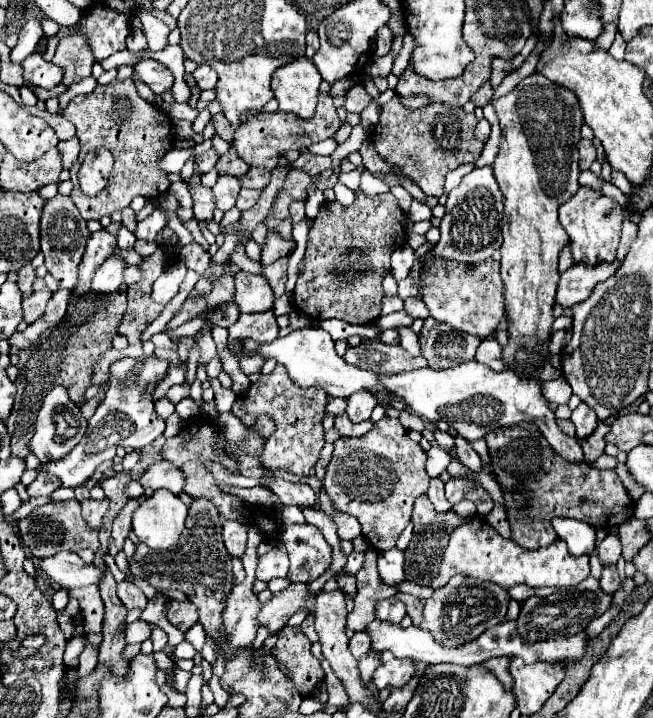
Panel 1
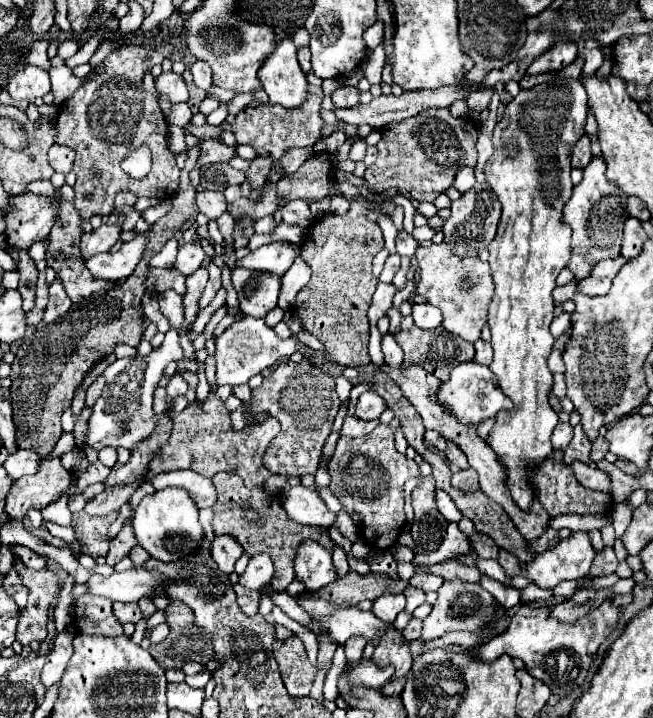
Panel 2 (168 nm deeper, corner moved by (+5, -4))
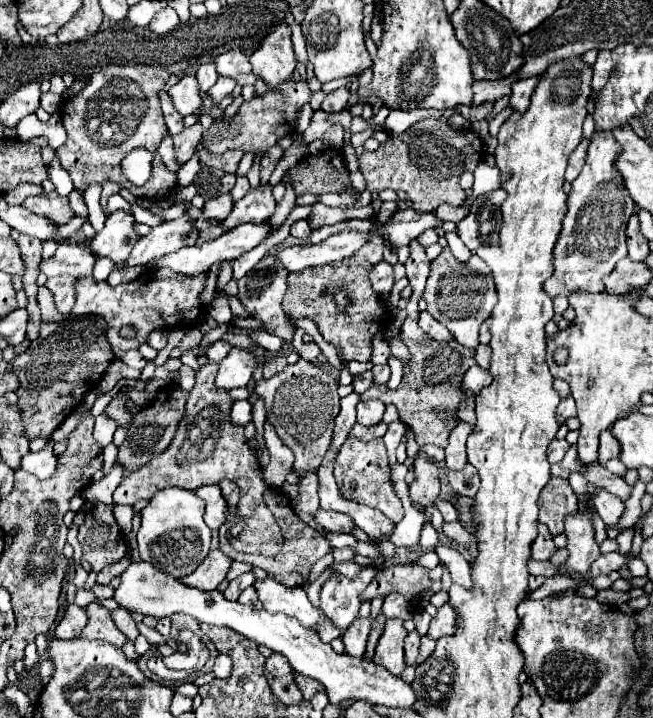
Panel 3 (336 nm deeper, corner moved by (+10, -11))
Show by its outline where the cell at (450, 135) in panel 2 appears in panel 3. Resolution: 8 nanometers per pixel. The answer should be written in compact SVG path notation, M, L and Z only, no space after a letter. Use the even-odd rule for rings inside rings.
M424 119L400 135L390 135L376 151L360 157L366 189L404 191L418 213L430 213L442 203L462 205L466 193L458 181L464 171L474 171L482 159L482 139L470 129L452 129L438 119Z

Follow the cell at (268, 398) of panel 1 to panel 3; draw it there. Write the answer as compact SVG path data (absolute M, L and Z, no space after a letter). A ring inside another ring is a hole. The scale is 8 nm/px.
M298 359L296 365L286 365L284 371L270 379L256 381L256 395L264 399L268 423L276 429L280 441L294 453L294 471L316 471L330 445L334 431L334 419L340 411L340 397L336 393L338 381L326 371L306 359Z

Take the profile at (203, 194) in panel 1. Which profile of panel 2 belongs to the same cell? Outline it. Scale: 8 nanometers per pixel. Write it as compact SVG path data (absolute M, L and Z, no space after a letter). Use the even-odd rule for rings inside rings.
M209 190L197 192L197 206L199 206L199 212L209 216L211 220L217 220L227 210L223 192L209 192Z

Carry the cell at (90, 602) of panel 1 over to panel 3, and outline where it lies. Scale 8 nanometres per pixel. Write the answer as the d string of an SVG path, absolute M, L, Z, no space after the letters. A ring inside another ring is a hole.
M90 603L86 607L86 613L88 613L88 623L80 633L82 639L100 639L116 647L122 647L126 643L126 637L122 635L122 631L118 631L118 627L114 627L114 621L106 607L98 603Z

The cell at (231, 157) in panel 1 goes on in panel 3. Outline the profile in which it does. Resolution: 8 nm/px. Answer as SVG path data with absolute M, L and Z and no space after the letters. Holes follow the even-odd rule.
M202 167L202 169L196 173L194 187L198 189L198 193L200 193L204 199L212 199L212 197L220 197L220 195L224 195L224 193L230 193L232 187L234 187L234 181L236 181L234 175L228 175L228 173L218 171L218 169Z

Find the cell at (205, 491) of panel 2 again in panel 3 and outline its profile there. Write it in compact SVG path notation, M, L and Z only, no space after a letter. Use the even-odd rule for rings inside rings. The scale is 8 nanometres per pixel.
M204 485L200 489L194 489L194 493L204 499L206 503L206 513L204 513L204 521L210 529L220 529L220 525L226 519L226 501L220 493L218 485Z

